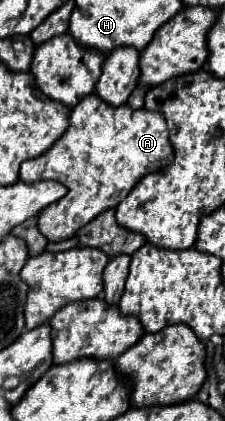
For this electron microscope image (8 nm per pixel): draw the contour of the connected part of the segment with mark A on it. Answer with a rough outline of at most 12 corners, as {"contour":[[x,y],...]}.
{"contour":[[90,94],[20,180],[58,180],[38,216],[72,238],[174,158],[160,112]]}

